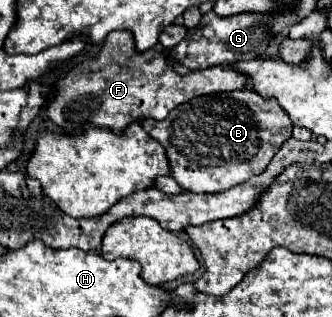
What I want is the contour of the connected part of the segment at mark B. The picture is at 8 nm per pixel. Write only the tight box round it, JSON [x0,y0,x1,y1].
[141,88,293,194]

